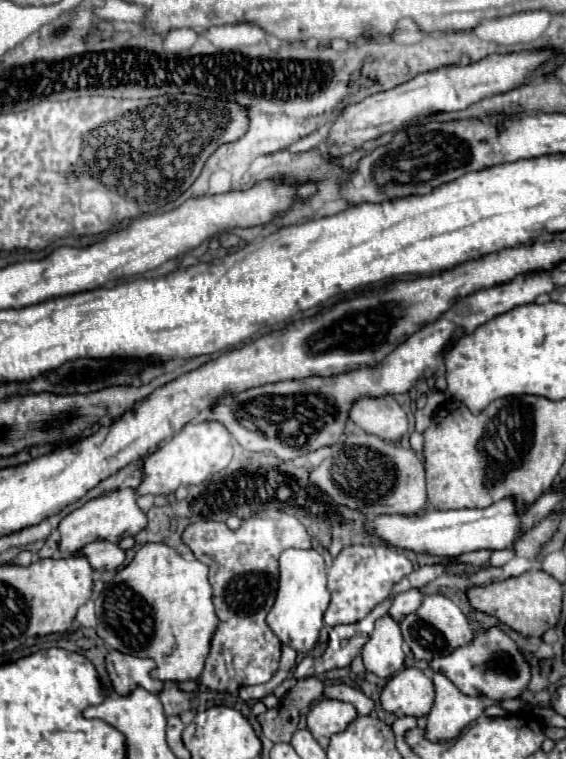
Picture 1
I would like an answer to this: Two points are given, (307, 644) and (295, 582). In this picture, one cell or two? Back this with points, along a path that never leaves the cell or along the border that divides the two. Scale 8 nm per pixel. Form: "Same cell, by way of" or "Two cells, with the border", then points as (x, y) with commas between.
Same cell, by way of (309, 636), (300, 633)

